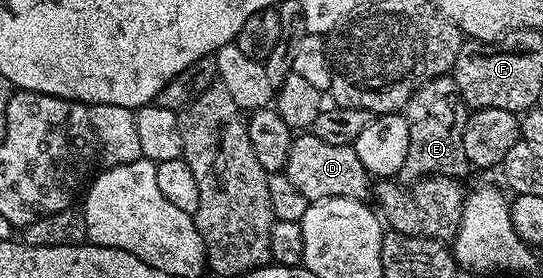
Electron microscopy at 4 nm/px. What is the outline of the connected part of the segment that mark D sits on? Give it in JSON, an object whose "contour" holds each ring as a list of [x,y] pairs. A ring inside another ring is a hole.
{"contour":[[[299,134],[292,139],[285,175],[309,202],[330,196],[366,201],[373,192],[373,177],[361,166],[361,158],[357,158],[351,144],[330,145],[312,134]]]}

